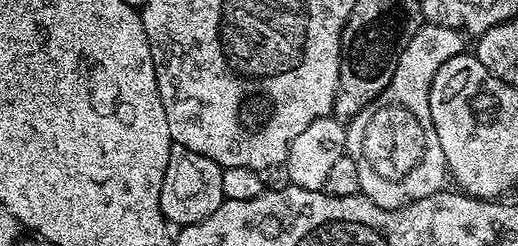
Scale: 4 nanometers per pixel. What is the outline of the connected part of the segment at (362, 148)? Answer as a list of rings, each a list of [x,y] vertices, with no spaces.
[[[425,22],[418,29],[418,33],[410,37],[410,45],[402,49],[402,57],[398,57],[398,69],[394,69],[390,85],[382,89],[380,96],[370,105],[366,105],[366,109],[347,120],[346,153],[358,165],[360,194],[374,201],[374,205],[393,211],[422,197],[430,197],[445,186],[444,175],[446,179],[449,174],[448,162],[444,160],[442,141],[438,141],[438,133],[430,117],[430,89],[434,73],[438,73],[438,69],[442,69],[442,65],[446,65],[450,57],[465,54],[464,39],[465,36],[455,27]]]

